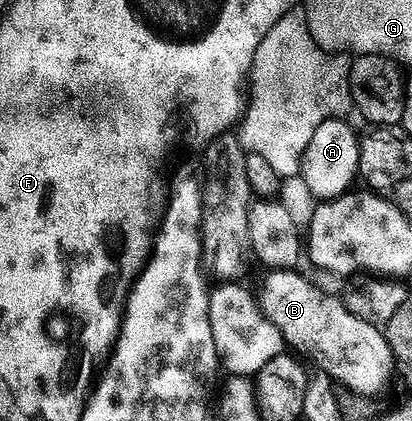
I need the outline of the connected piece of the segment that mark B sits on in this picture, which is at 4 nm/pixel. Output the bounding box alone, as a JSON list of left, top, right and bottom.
[256,270,396,396]

